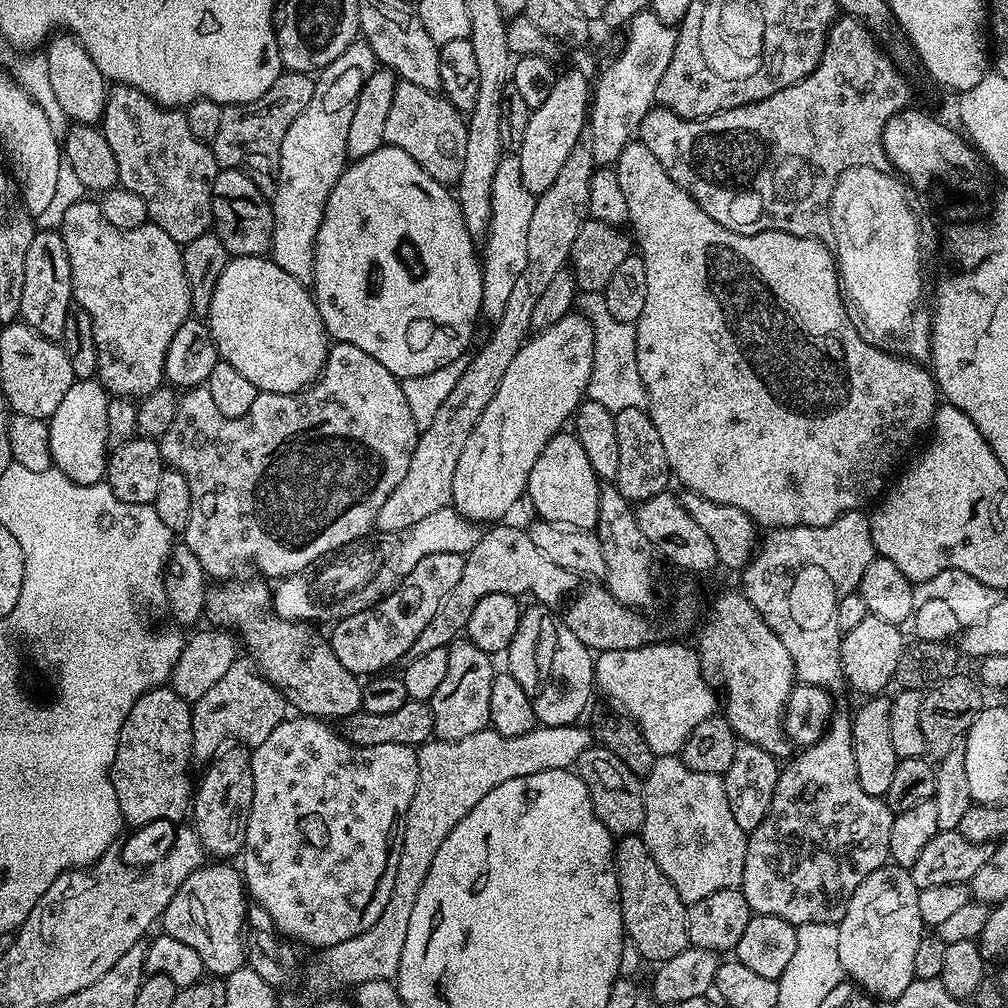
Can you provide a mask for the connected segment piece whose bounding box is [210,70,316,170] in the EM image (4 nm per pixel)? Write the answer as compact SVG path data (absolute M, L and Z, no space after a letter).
M281 71L276 77L274 86L249 104L229 104L223 109L218 134L210 143L216 160L224 160L225 168L236 168L236 160L240 160L240 169L246 170L250 164L280 164L276 158L276 144L282 146L282 138L286 130L310 106L310 98L314 98L315 79L306 72Z

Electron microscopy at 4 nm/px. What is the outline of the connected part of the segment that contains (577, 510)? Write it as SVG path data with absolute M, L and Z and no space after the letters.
M561 430L542 446L542 454L538 454L534 470L530 470L526 500L532 503L539 519L564 524L567 528L592 530L598 522L601 483L594 474L594 466L590 466L590 458L586 458L586 450L582 450L582 442L571 431Z

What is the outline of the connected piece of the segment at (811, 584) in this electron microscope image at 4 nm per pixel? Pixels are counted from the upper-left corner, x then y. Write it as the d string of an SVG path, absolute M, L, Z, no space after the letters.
M863 511L847 512L838 518L834 518L834 522L830 522L830 526L794 526L793 528L773 528L767 533L768 537L759 541L758 547L755 549L754 555L748 561L748 565L742 569L744 576L744 588L742 594L750 602L750 606L754 606L754 610L758 610L758 614L766 622L766 626L770 626L770 630L774 630L774 634L778 634L782 646L786 646L787 653L790 654L790 662L794 662L794 670L796 671L796 679L801 684L813 684L819 688L835 689L836 683L841 683L842 666L840 665L840 637L842 635L840 627L836 619L836 611L838 610L838 602L842 602L842 598L846 598L846 594L857 591L860 586L862 574L866 574L866 566L870 566L870 562L875 560L876 547L872 541L872 521L867 515L863 516Z

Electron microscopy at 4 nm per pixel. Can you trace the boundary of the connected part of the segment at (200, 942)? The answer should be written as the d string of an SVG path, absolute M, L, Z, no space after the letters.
M208 862L192 871L170 898L162 917L163 931L191 946L216 978L227 978L246 964L246 889L241 873L228 864Z

